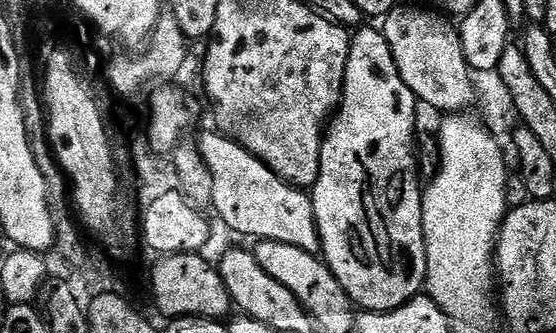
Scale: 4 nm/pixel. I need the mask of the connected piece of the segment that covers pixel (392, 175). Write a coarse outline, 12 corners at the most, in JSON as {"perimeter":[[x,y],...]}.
{"perimeter":[[384,33],[350,42],[312,187],[359,310],[426,284],[420,101]]}

